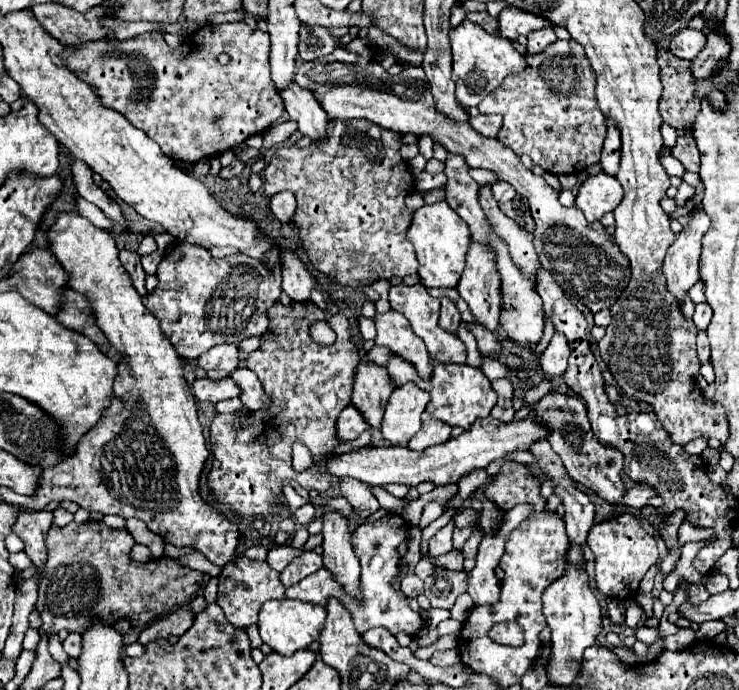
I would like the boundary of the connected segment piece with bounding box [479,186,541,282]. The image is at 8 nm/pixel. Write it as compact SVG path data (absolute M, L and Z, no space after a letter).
M481 186L479 190L479 204L495 230L495 234L509 246L509 254L513 264L521 270L523 276L527 276L531 282L535 282L537 272L541 270L539 256L533 248L533 232L527 232L523 226L519 226L515 220L507 218L501 208L495 204L491 196L491 186Z

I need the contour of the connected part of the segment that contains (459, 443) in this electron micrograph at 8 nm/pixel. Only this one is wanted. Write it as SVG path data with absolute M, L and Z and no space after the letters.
M487 416L487 418L477 418L475 424L471 424L469 430L463 430L457 438L447 440L445 444L425 448L423 452L411 452L411 448L407 446L389 446L389 448L373 446L333 456L327 460L327 472L331 472L337 478L351 476L369 482L373 486L387 486L389 482L409 484L409 486L431 482L435 486L447 486L447 484L457 484L463 476L471 474L473 470L487 468L487 464L491 464L495 458L501 458L513 450L529 450L529 446L537 438L547 438L547 430L531 418L503 422L493 416Z

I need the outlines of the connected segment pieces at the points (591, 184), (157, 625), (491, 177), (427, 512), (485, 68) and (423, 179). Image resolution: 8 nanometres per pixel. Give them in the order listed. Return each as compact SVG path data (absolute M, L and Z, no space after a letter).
M601 172L593 178L587 178L581 184L575 206L585 214L589 222L595 222L605 212L613 212L619 206L621 198L623 198L623 188L619 186L619 180Z
M183 606L171 614L155 620L151 626L147 626L139 636L139 642L145 646L159 638L169 640L169 636L181 636L191 624L193 624L193 614L191 614L189 606Z
M475 168L475 170L471 170L471 176L473 176L479 184L495 184L495 182L497 182L497 176L495 176L491 170Z
M429 502L425 508L423 508L423 514L421 514L421 520L419 520L419 528L425 528L427 524L431 524L435 518L439 518L443 514L443 506L439 502Z
M465 20L457 28L451 28L451 50L453 50L453 76L457 84L457 100L471 108L477 106L491 90L495 90L503 78L511 72L523 70L523 54L519 54L509 40L487 34L479 24Z
M421 172L421 174L417 176L417 180L415 180L415 188L417 188L421 194L425 194L425 192L429 192L429 190L433 190L433 188L443 188L445 182L447 182L447 178L445 178L443 174Z

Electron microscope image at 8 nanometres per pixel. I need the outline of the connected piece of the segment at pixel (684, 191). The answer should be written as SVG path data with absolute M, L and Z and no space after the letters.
M681 182L679 192L677 192L677 196L675 196L677 204L679 204L679 206L685 206L689 200L693 200L693 196L695 196L695 188L689 186L687 182Z

